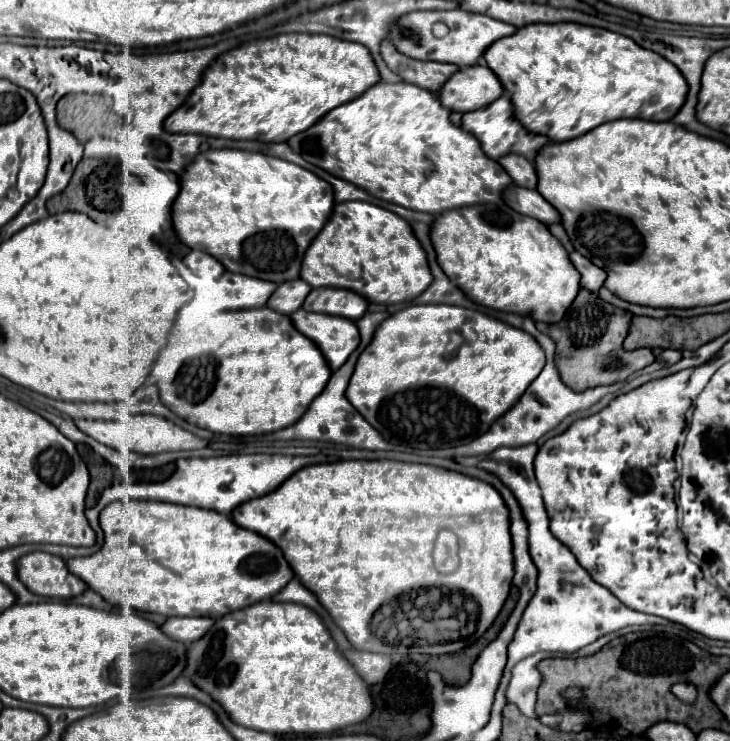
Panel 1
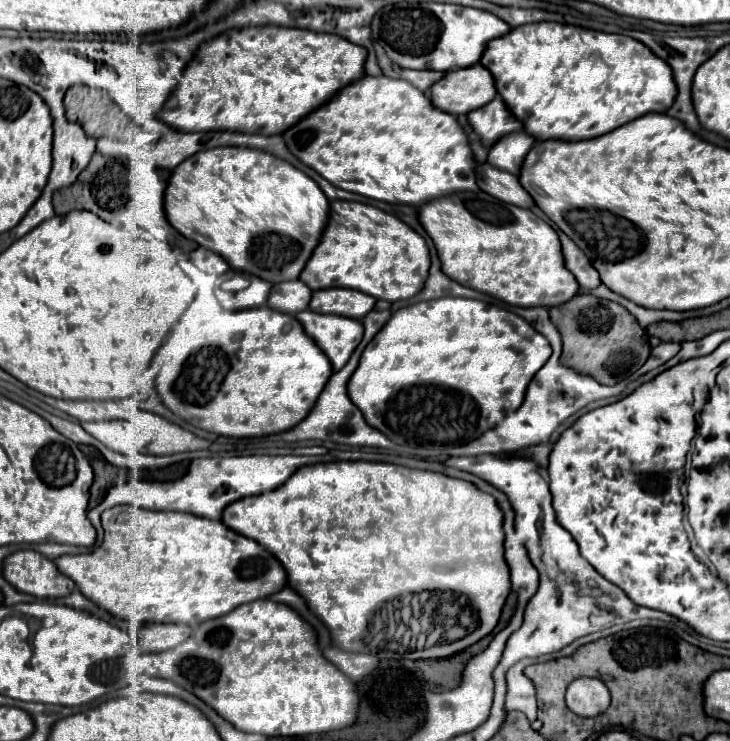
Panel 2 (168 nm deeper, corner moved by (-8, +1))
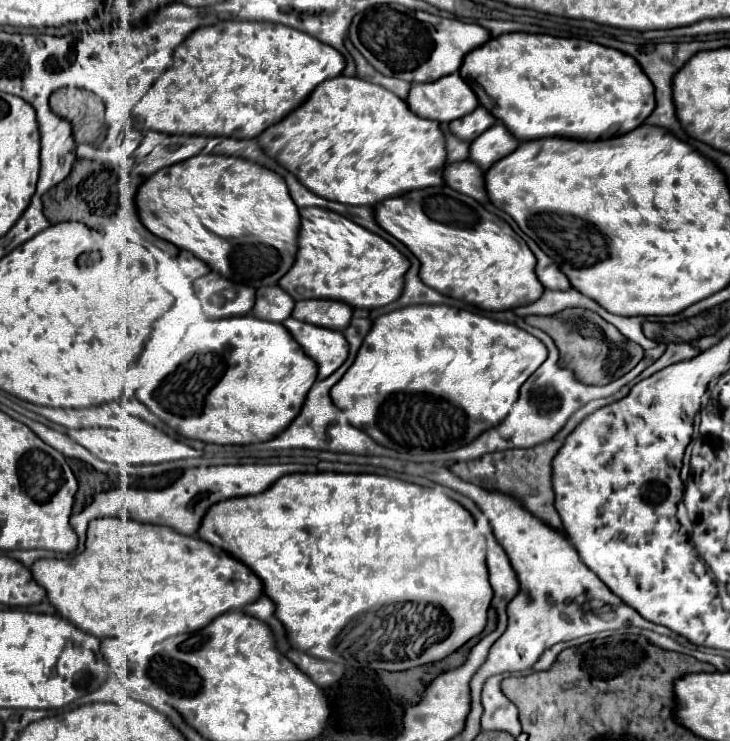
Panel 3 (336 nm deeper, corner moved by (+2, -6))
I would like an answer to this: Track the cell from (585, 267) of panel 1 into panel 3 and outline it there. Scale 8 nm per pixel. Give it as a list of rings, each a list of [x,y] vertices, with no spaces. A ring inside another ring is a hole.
[[[530,247],[530,251],[536,257],[534,273],[536,273],[536,277],[538,277],[538,281],[542,283],[544,289],[558,289],[558,291],[572,289],[568,279],[562,277],[562,271],[558,271],[556,263],[552,263],[552,259],[548,259],[548,255],[542,253],[540,247]]]

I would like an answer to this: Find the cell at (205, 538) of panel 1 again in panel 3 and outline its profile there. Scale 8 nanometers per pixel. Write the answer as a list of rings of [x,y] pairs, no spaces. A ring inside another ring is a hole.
[[[102,517],[88,523],[86,549],[70,559],[38,559],[30,567],[32,577],[46,591],[46,599],[62,619],[74,623],[80,631],[104,637],[140,637],[152,635],[152,641],[164,641],[178,633],[198,631],[228,609],[242,609],[262,595],[260,579],[230,557],[226,551],[198,539],[186,537],[170,527],[138,523],[122,517]]]

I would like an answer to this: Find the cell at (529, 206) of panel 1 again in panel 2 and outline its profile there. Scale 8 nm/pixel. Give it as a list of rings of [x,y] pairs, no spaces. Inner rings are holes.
[[[484,164],[480,168],[480,188],[494,198],[508,204],[516,204],[520,208],[532,208],[536,204],[534,198],[524,192],[524,186],[520,184],[518,176],[512,176],[510,172],[500,172],[490,164]]]

